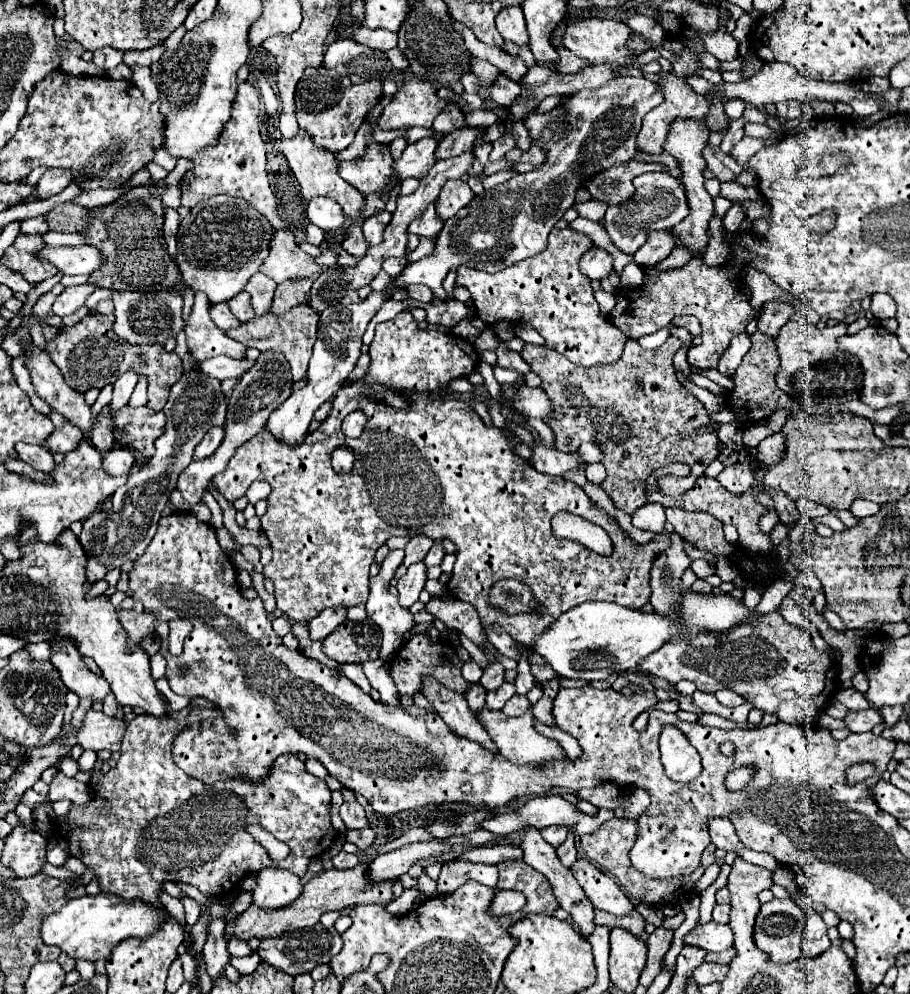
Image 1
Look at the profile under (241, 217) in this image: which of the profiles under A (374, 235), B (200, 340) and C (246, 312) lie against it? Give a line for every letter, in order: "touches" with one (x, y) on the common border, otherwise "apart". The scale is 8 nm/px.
A: apart
B: touches (205, 294)
C: touches (235, 295)

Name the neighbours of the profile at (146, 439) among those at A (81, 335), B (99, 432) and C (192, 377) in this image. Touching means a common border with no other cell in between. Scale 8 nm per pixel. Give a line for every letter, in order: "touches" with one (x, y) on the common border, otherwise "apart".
A: touches (153, 409)
B: touches (113, 428)
C: touches (158, 435)

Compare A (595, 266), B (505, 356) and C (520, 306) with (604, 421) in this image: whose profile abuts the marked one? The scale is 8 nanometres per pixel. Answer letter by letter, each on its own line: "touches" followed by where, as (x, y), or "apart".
A: apart
B: touches (525, 360)
C: touches (580, 364)

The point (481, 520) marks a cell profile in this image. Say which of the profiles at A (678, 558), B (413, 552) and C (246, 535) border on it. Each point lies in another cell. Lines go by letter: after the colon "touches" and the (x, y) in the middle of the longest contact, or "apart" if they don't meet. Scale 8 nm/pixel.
A: touches (652, 566)
B: touches (425, 536)
C: touches (220, 493)

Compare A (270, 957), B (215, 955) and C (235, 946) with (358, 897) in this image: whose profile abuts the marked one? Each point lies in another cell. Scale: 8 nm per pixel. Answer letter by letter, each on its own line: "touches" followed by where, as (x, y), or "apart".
A: touches (289, 930)
B: touches (223, 932)
C: touches (238, 938)

